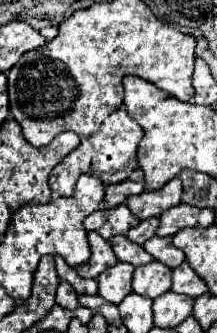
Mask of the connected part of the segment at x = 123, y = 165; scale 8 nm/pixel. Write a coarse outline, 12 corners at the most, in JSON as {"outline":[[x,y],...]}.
{"outline":[[116,109],[50,173],[54,197],[80,175],[104,185],[138,169],[142,127]]}

